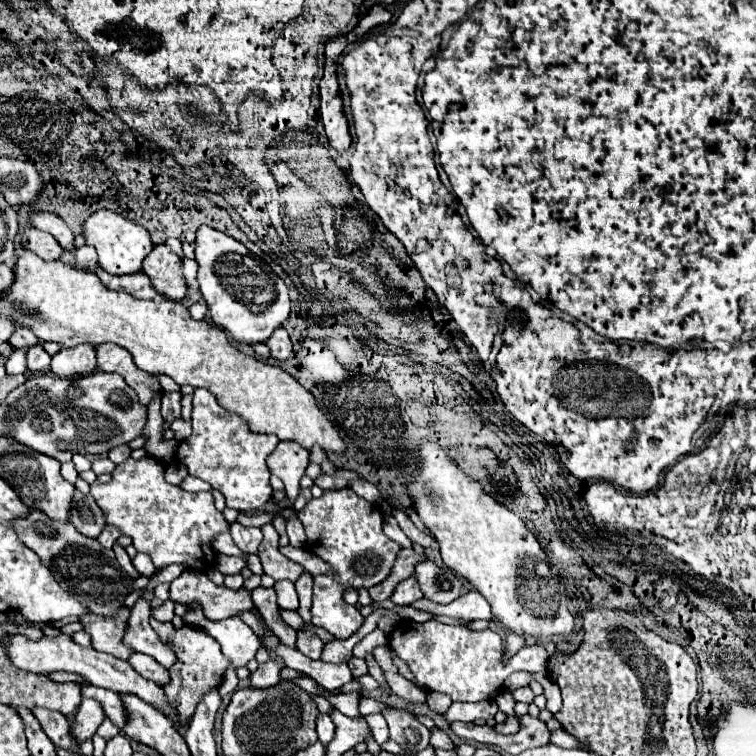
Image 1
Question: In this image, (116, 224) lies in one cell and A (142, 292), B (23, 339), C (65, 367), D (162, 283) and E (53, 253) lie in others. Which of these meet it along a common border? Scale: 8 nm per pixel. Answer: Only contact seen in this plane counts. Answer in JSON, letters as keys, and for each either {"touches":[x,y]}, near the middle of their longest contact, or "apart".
{"A":{"touches":[117,274]},"B":"apart","C":"apart","D":{"touches":[145,257]},"E":"apart"}

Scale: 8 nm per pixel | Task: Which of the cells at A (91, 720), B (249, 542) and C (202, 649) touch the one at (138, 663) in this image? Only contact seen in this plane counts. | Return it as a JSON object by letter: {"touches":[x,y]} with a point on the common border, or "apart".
{"A":"apart","B":"apart","C":{"touches":[169,677]}}

